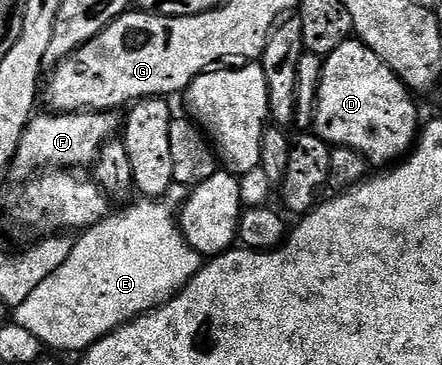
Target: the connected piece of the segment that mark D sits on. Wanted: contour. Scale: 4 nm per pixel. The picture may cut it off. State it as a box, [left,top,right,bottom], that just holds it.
[313,38,421,165]

